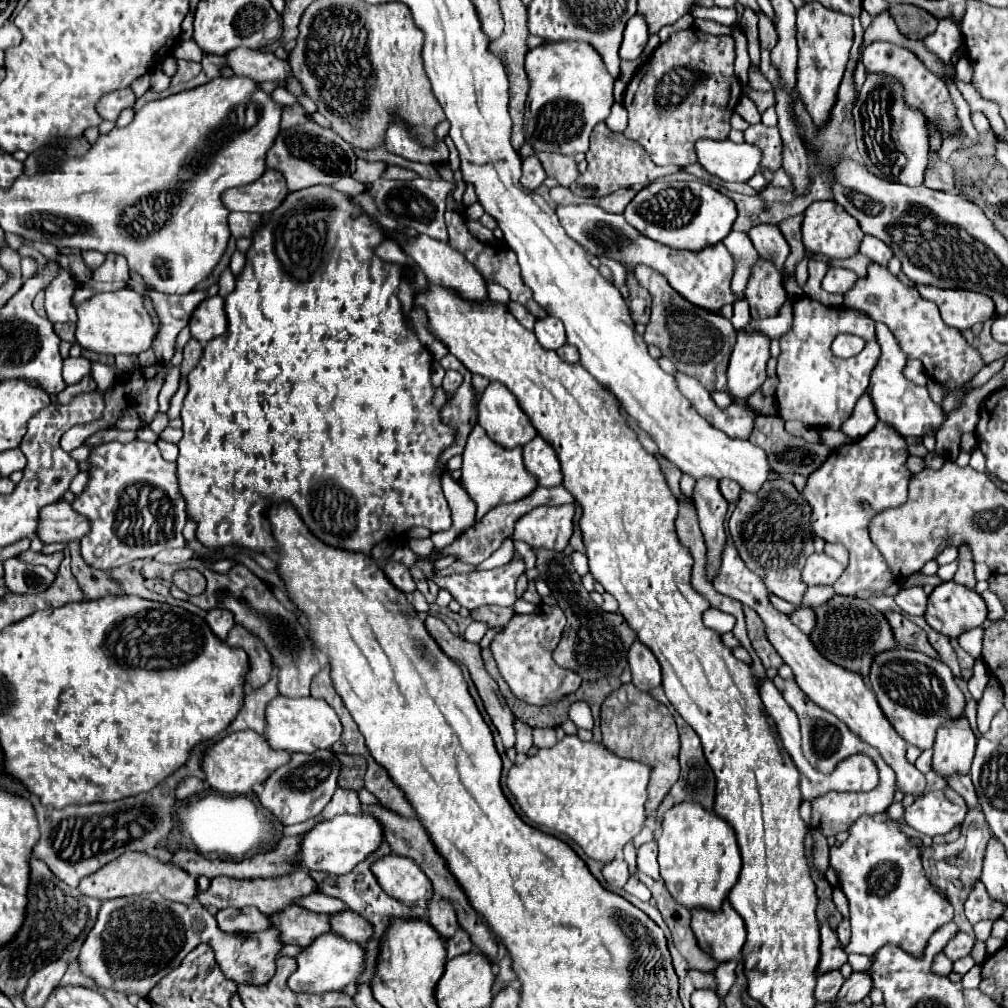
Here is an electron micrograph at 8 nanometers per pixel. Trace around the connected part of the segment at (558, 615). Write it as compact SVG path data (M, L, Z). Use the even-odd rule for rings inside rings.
M545 603L537 605L533 613L529 615L515 615L503 631L499 631L491 643L493 657L497 661L497 667L521 701L529 705L547 705L555 703L561 697L575 693L581 685L581 677L569 669L563 669L555 665L551 653L557 647L561 633L565 629L565 613L559 607L549 607Z

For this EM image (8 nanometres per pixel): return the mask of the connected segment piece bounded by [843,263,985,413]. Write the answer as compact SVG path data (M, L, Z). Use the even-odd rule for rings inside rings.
M869 263L867 277L859 279L843 297L845 307L863 311L873 321L885 323L903 345L903 351L909 355L909 359L919 359L923 363L927 375L947 391L941 401L941 407L947 413L955 411L963 403L967 385L985 363L979 351L967 343L959 331L947 329L947 325L943 325L935 303L919 297L919 291L913 285L903 285L895 275L889 273L887 267L877 263Z

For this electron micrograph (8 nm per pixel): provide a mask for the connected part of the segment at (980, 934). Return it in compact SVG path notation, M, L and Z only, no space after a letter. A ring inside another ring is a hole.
M979 921L979 923L975 923L975 925L973 925L973 929L975 929L975 939L977 939L977 941L987 941L987 939L991 937L991 927L993 927L991 921Z

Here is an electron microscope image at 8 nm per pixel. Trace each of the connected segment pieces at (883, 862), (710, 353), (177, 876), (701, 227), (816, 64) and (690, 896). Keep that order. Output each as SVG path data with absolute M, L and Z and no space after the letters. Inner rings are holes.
M887 813L865 815L859 817L849 827L849 839L831 849L831 865L837 871L839 885L849 899L849 913L851 913L851 941L845 947L845 953L861 953L873 955L887 943L899 945L903 951L923 957L923 951L929 943L929 937L945 923L953 919L953 905L937 893L937 889L925 877L921 865L921 845L915 845L903 831L901 821L891 819Z
M645 265L635 269L635 277L639 285L649 289L649 293L653 295L651 321L643 335L645 343L657 345L665 357L675 361L681 373L695 377L707 391L727 391L725 369L735 345L735 329L731 321L721 317L719 313L707 313L705 309L699 309L689 301L683 301L683 297L679 297L679 293L675 293L667 285L667 279L661 273L655 273Z
M125 851L121 857L107 863L105 869L99 869L99 873L85 877L79 885L79 891L87 893L89 897L97 897L101 901L125 897L125 895L141 895L141 893L157 891L169 901L177 901L177 903L185 903L185 905L197 903L195 901L197 881L187 871L179 869L173 863L165 863L157 857L151 857L147 853L137 853L137 851Z
M655 181L641 189L625 209L629 225L643 235L671 247L697 251L723 241L737 217L735 203L703 181Z
M805 3L801 9L797 9L797 89L817 127L827 123L829 111L835 105L835 95L845 73L849 49L853 45L851 23L853 19L849 15L823 9L823 5Z
M683 801L667 809L663 835L657 843L661 879L675 901L687 905L687 909L721 909L721 903L727 899L741 871L741 855L733 827L713 811L707 811L701 803Z

